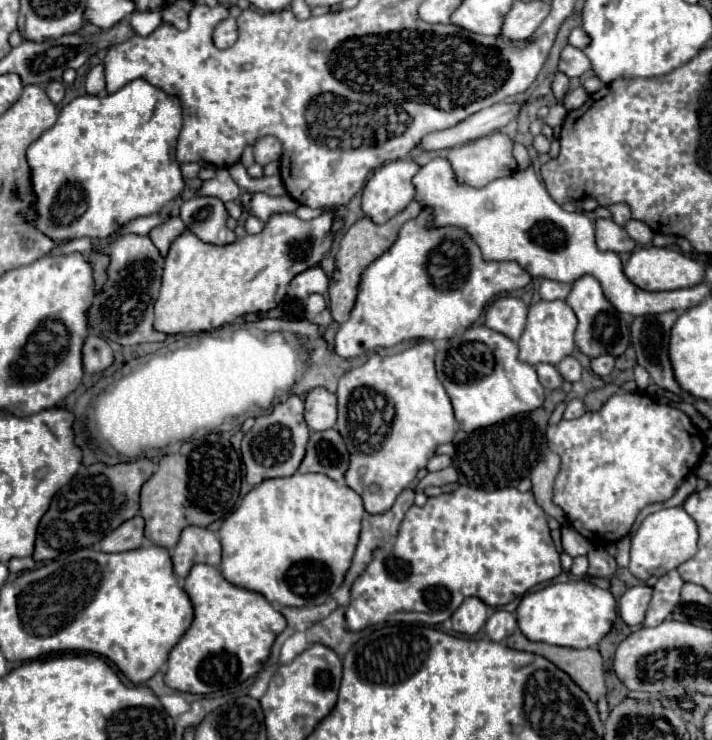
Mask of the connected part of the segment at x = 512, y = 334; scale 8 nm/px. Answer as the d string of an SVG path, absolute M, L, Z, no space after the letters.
M500 297L486 311L486 327L518 341L526 325L528 305L518 297Z

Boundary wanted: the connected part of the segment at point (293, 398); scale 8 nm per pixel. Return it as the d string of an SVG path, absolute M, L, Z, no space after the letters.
M290 395L286 403L274 407L272 413L256 419L254 427L242 439L242 461L246 465L246 481L258 485L264 479L294 475L304 459L310 429L304 421L304 401L298 395Z

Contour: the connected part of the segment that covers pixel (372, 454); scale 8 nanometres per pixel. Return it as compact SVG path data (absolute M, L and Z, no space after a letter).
M432 341L416 343L414 347L396 355L372 353L368 361L356 369L346 371L338 383L338 431L350 449L350 469L346 471L346 485L362 499L368 513L382 513L392 507L396 497L414 481L416 473L426 467L430 455L442 443L450 443L456 433L454 411L450 399L436 377L434 369L436 347Z

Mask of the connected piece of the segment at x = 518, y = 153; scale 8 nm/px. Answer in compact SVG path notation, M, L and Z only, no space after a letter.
M516 143L514 145L514 157L516 157L516 163L518 163L518 169L524 171L528 167L528 151L522 143Z

